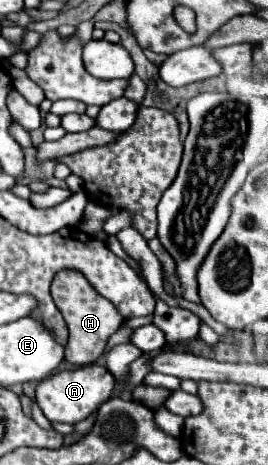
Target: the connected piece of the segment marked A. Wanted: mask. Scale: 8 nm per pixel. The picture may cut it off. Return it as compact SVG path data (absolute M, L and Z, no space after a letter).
M87 364L87 366L75 368L75 370L57 372L49 378L41 380L37 386L35 400L51 422L77 424L77 422L85 420L87 416L91 416L105 400L111 398L113 386L115 386L115 378L113 378L113 374L109 374L109 370L105 366Z

